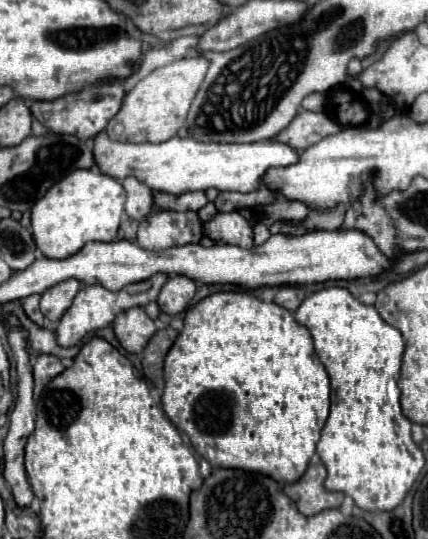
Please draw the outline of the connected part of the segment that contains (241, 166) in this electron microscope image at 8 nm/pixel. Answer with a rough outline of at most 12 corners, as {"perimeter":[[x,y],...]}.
{"perimeter":[[95,136],[103,174],[183,194],[253,192],[289,144],[113,142]]}

